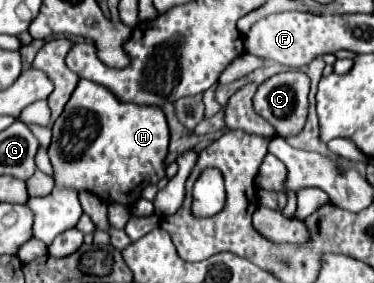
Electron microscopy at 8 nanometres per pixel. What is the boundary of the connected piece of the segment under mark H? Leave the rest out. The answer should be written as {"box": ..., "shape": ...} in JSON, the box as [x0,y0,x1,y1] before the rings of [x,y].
{"box":[49,80,169,206],"shape":[[[81,80],[63,114],[53,124],[49,158],[55,168],[55,184],[87,190],[105,202],[131,206],[151,182],[165,178],[169,128],[159,106],[121,102],[105,86]]]}

